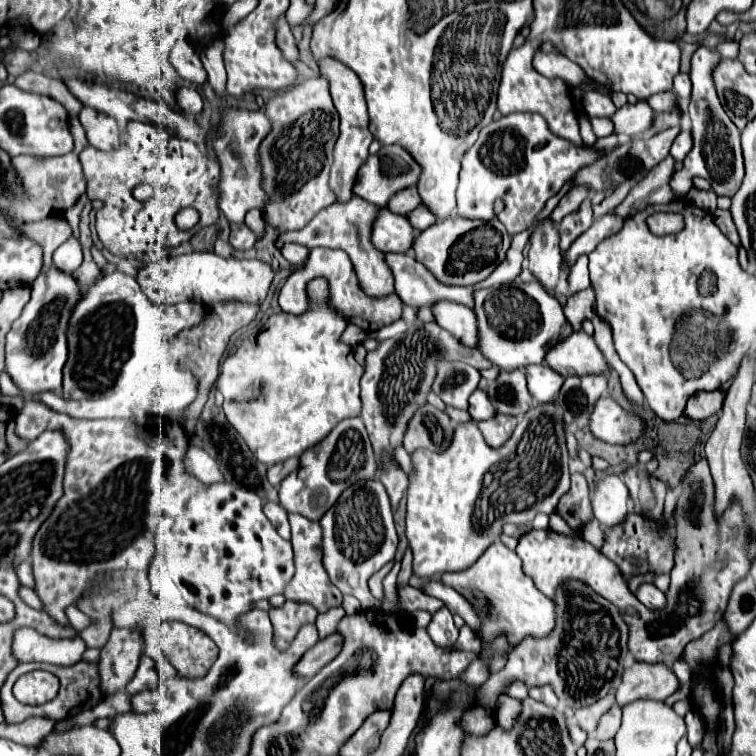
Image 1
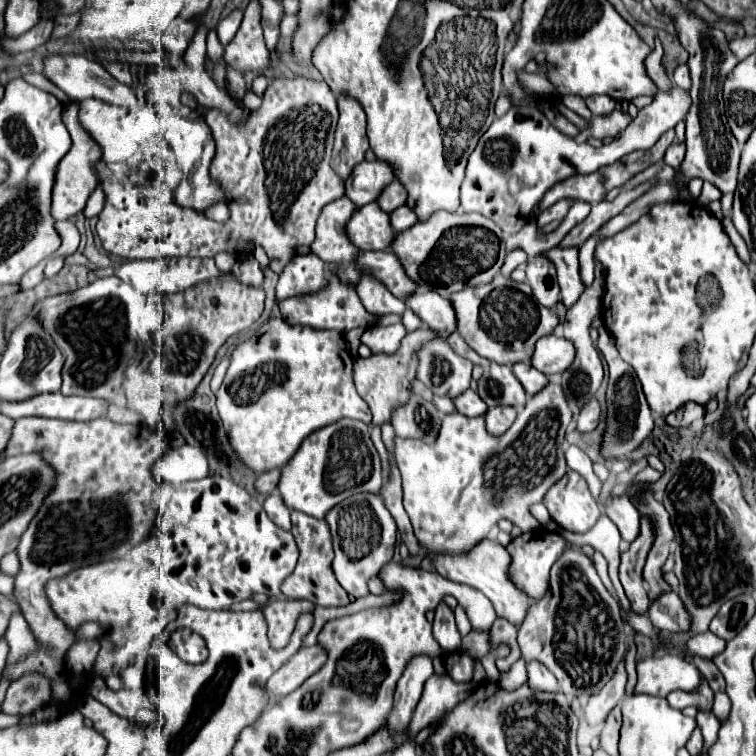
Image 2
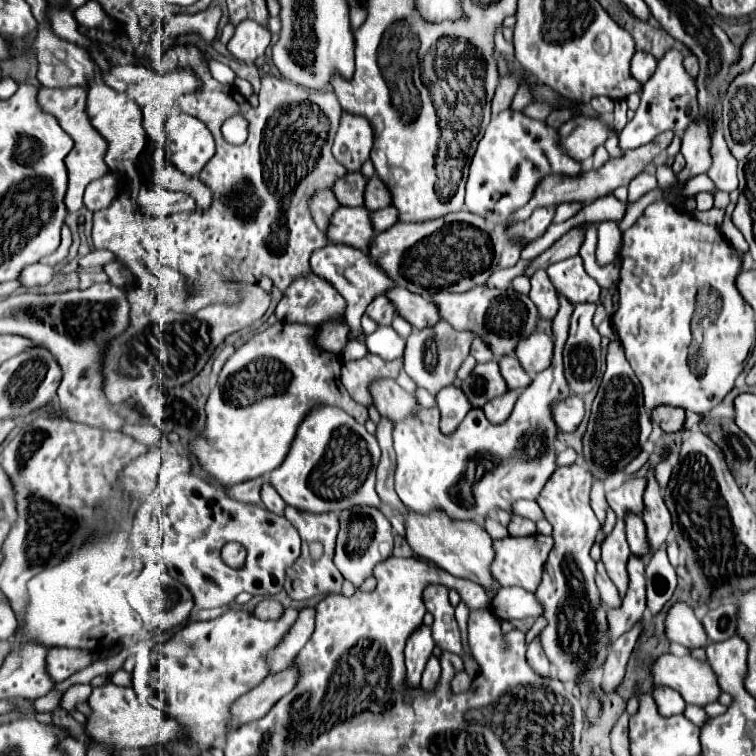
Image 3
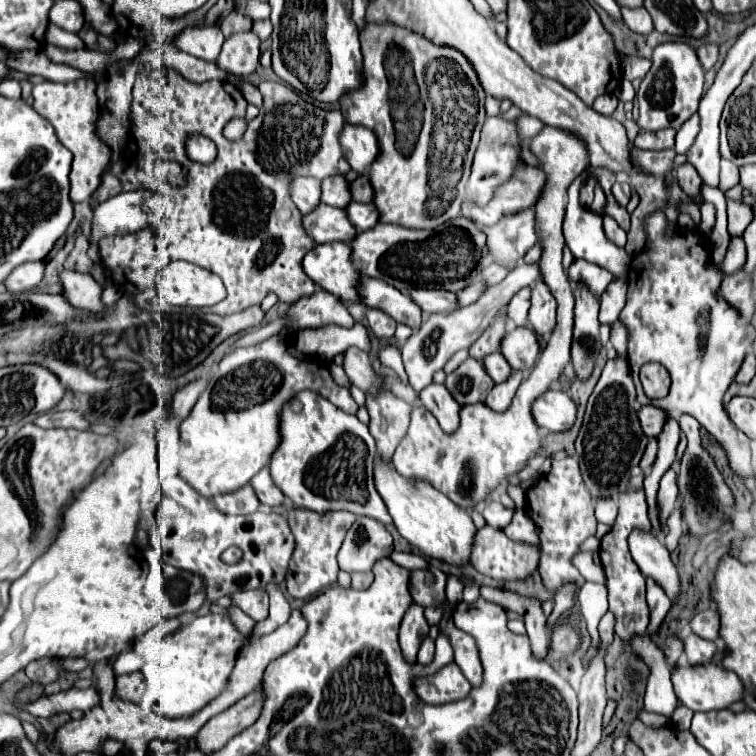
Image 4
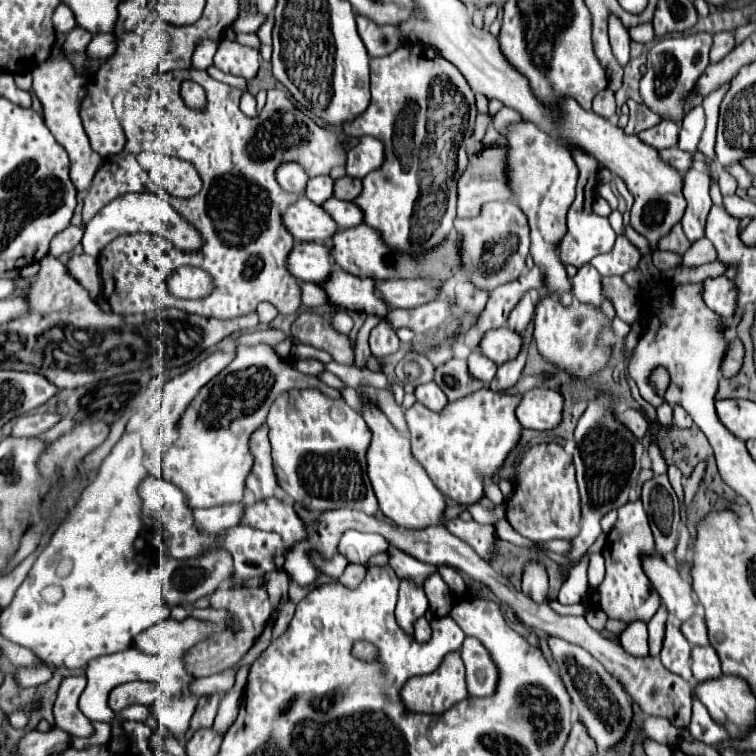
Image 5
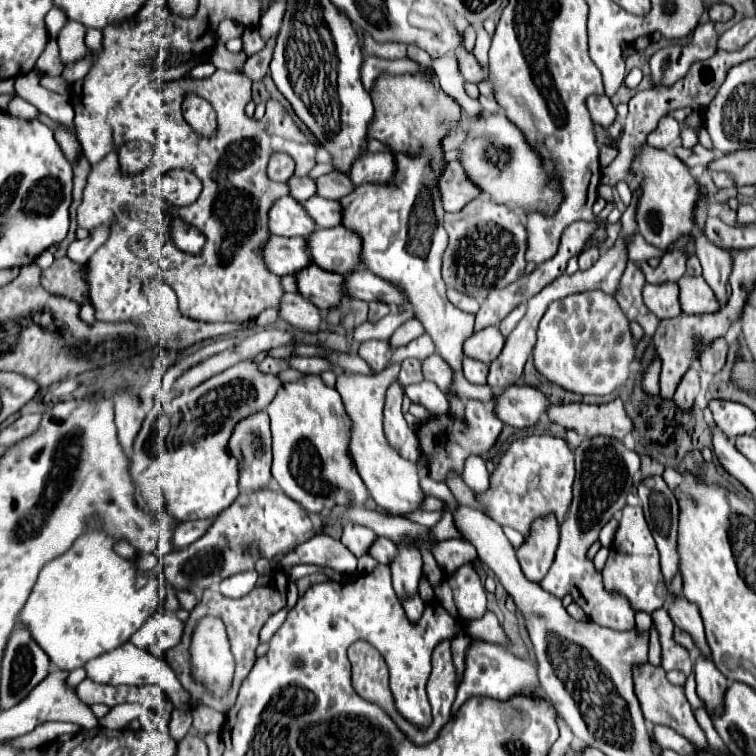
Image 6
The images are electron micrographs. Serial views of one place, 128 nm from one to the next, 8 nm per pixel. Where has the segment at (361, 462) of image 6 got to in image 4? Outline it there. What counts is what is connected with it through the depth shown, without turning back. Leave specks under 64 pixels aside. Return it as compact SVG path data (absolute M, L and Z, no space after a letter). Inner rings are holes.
M378 460L376 464L376 490L388 506L394 526L400 536L416 546L424 556L448 562L450 566L464 568L470 564L470 552L476 544L476 532L470 514L456 504L452 504L444 494L434 490L428 482L412 482L402 478L392 464Z

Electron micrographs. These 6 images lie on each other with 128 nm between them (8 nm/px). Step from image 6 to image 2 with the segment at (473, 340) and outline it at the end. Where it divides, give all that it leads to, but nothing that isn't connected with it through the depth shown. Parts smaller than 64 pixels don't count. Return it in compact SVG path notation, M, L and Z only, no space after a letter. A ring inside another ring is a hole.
M544 336L536 342L536 352L532 356L532 366L544 372L546 376L560 374L572 366L576 358L576 348L572 342L558 336Z

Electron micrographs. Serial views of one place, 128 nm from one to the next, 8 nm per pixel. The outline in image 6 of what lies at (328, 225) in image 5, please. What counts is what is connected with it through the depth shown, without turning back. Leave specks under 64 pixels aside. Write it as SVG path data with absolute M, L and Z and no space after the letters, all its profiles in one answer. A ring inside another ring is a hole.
M284 196L276 200L276 204L270 210L270 232L276 236L302 236L308 238L316 230L316 224L312 224L312 218L308 212L304 212L304 206L292 196Z

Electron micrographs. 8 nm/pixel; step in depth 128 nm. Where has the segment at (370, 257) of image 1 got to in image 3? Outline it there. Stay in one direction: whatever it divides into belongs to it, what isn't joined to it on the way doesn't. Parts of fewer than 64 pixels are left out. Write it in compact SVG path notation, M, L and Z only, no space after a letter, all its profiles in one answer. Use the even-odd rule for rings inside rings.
M320 190L312 196L310 200L310 210L312 210L312 218L316 222L316 226L326 234L328 230L328 220L332 218L332 212L336 212L336 208L340 208L340 202L336 200L336 196L332 196L330 190ZM380 294L376 296L376 300L372 300L372 304L366 308L366 314L376 320L378 324L392 324L394 316L396 316L396 308L392 308L392 302Z

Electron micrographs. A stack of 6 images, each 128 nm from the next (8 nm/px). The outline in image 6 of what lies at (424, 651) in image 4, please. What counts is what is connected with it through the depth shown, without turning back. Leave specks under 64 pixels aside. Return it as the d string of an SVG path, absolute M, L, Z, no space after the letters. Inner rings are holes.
M420 596L416 598L410 598L404 602L404 612L408 616L408 620L412 620L414 624L420 620L420 616L424 614L424 602L420 600Z

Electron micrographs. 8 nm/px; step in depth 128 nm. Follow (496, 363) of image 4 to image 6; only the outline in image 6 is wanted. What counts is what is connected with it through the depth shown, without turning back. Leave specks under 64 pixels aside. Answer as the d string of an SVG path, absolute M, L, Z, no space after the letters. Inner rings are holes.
M464 358L464 376L466 376L466 380L470 380L472 384L486 384L488 364L484 364L484 362L480 362L480 360Z

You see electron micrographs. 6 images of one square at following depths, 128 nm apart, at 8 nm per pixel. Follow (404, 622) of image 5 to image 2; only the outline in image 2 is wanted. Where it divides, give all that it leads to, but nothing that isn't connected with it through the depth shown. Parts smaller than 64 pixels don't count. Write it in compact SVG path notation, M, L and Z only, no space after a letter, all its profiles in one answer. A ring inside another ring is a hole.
M416 656L406 666L402 678L398 680L396 694L394 694L394 706L390 712L388 732L392 736L406 734L406 728L410 726L412 712L416 710L416 702L422 696L424 682L434 674L432 660L428 656Z

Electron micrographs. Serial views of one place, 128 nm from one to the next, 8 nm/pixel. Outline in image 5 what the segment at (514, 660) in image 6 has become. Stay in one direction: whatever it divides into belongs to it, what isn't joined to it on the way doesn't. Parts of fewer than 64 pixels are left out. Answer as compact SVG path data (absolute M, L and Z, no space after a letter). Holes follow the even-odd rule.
M466 638L460 648L466 666L466 684L470 696L490 696L496 688L498 672L488 650L476 638Z

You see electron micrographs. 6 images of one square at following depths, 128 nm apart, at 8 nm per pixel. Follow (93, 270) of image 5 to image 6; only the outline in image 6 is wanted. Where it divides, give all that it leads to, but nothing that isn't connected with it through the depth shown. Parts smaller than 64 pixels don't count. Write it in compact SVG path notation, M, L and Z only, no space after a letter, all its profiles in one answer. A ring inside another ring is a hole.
M68 256L56 258L54 264L42 272L42 284L52 294L78 300L80 304L88 302L88 282L84 280L84 264L70 262Z

